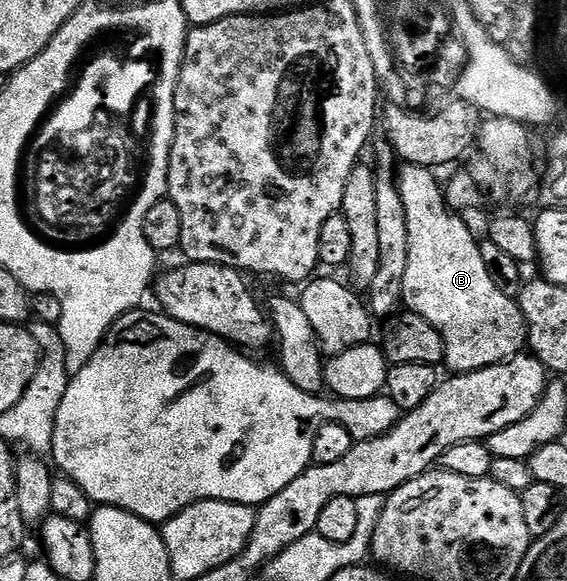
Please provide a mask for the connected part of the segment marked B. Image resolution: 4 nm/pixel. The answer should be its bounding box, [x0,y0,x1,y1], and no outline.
[398,164,528,374]

